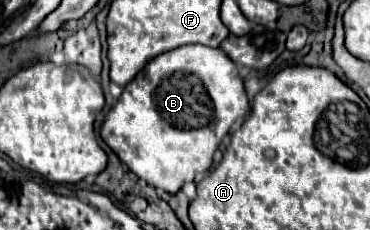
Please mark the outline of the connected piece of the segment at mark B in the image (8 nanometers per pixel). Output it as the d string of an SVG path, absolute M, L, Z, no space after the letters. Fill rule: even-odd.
M201 44L179 46L149 60L145 68L125 86L121 98L101 124L101 138L137 178L145 180L153 188L177 194L185 182L193 182L195 176L205 174L211 168L213 154L217 152L223 136L239 116L247 114L247 110L249 100L243 80L237 66L223 50Z

